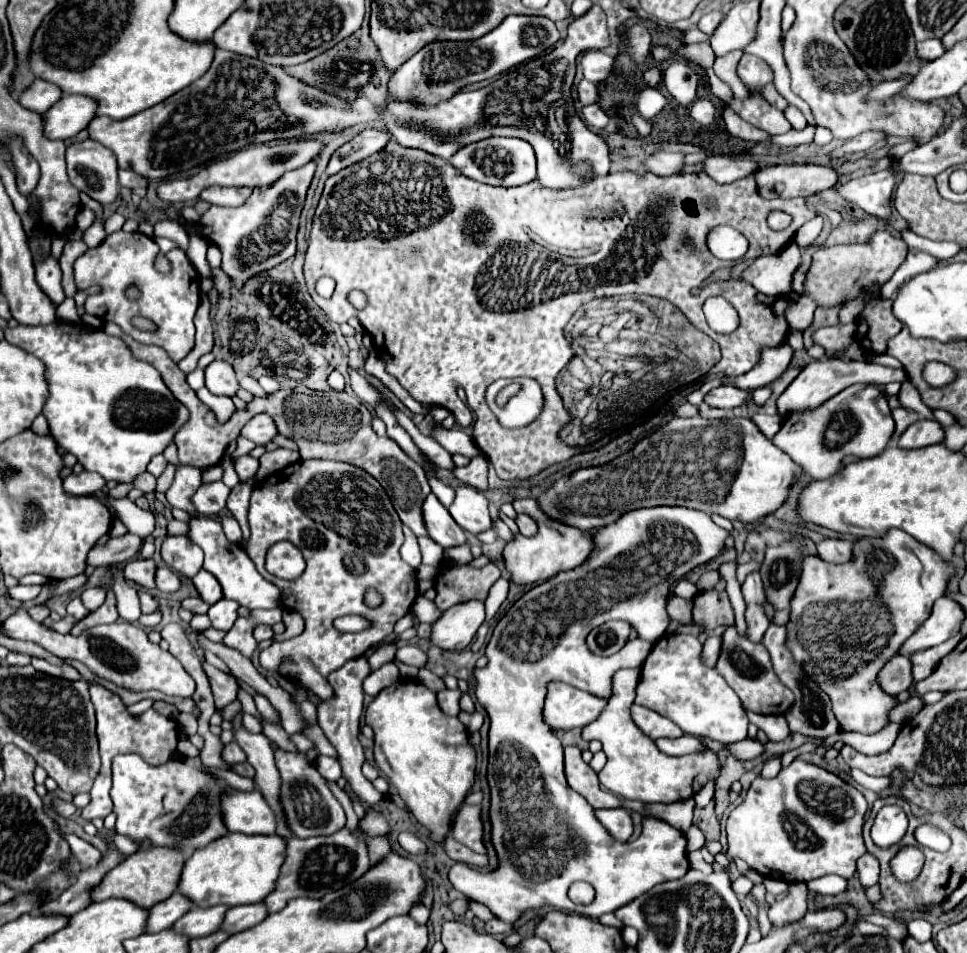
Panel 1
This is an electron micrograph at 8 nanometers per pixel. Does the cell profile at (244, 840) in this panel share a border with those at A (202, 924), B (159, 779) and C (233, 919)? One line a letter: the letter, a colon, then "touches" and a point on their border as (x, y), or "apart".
A: touches (211, 906)
B: touches (207, 842)
C: touches (246, 904)

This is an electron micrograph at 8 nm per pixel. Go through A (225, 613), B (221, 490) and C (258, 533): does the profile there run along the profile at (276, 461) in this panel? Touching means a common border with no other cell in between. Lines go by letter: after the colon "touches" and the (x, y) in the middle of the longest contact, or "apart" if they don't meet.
A: apart
B: apart
C: touches (279, 470)

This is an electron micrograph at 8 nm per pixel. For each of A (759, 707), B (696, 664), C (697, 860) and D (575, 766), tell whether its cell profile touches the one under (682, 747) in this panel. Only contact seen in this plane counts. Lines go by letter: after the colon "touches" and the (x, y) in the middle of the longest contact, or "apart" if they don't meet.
A: apart
B: touches (692, 735)
C: apart
D: apart

